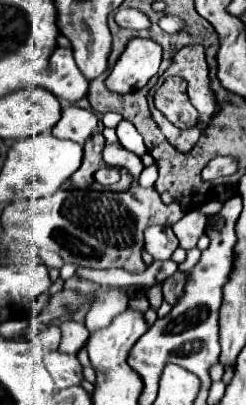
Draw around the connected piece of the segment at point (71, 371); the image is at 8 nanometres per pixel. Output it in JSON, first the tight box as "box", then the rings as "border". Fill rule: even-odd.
{"box":[43,351,83,387],"border":[[[47,351],[43,363],[57,387],[71,387],[83,381],[81,363],[77,361],[75,355],[67,355],[61,351]]]}

